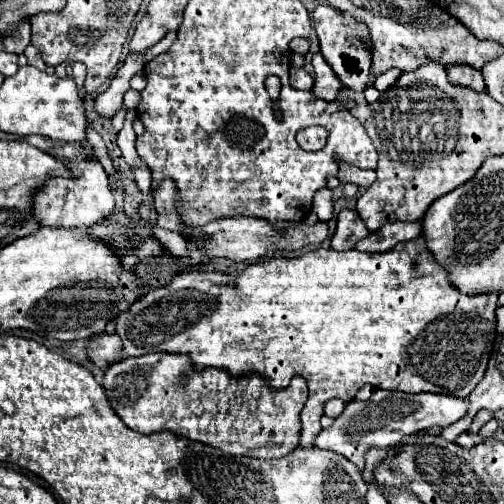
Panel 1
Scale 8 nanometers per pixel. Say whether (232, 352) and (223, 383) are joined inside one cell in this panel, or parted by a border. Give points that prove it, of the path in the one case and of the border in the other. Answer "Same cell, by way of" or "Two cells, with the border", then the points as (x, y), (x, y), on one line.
Two cells, with the border (189, 359), (194, 369), (198, 371), (203, 371), (207, 368), (218, 368), (228, 372), (235, 378), (258, 374), (266, 380)

